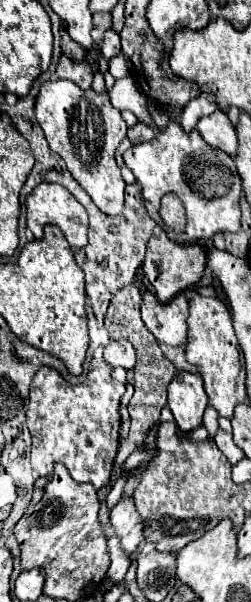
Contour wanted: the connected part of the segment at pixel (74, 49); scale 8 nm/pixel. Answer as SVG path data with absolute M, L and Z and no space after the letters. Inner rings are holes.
M62 26L62 52L68 56L68 58L72 58L72 60L76 60L76 62L82 62L84 60L84 54L86 54L86 50L80 46L80 44L76 44L76 42L72 42L72 38L68 38L68 32L66 32L66 26Z

